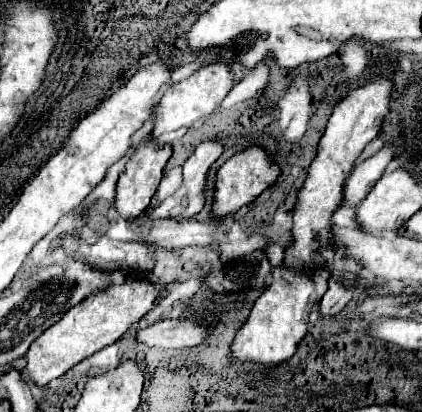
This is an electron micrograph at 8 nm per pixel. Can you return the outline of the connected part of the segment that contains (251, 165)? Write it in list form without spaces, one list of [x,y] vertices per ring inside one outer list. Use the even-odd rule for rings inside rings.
[[[252,147],[246,149],[238,155],[234,155],[232,159],[228,159],[220,169],[218,169],[218,179],[216,179],[216,195],[214,195],[214,215],[224,219],[226,215],[238,211],[240,207],[248,205],[250,201],[254,201],[266,187],[270,187],[276,177],[278,177],[280,169],[272,163],[272,159],[266,155],[264,149]]]

